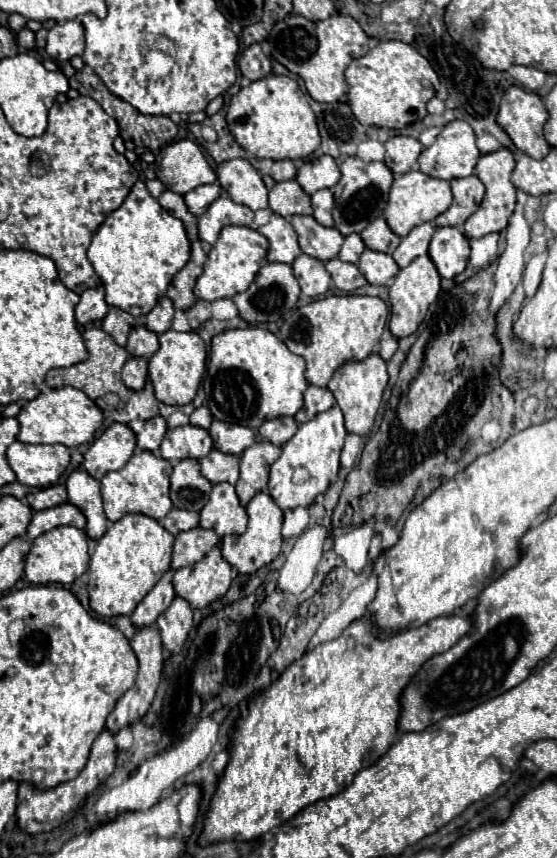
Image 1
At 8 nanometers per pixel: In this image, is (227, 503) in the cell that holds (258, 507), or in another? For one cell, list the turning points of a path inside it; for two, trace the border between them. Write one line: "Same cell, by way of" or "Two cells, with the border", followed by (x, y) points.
Two cells, with the border (221, 538), (226, 537), (227, 535), (242, 535), (246, 531), (248, 515), (245, 511), (245, 508)

